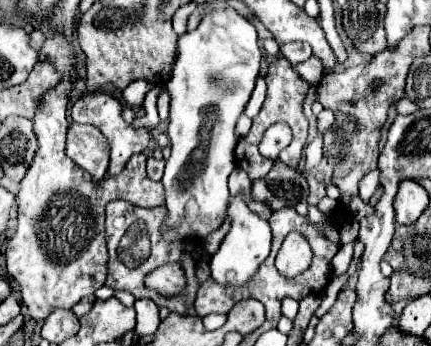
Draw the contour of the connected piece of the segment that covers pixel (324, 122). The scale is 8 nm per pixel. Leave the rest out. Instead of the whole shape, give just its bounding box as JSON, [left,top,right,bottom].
[317,110,335,136]

